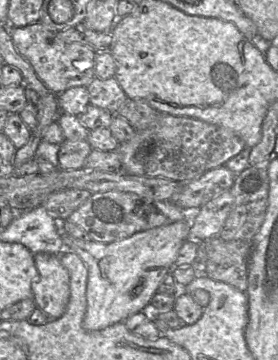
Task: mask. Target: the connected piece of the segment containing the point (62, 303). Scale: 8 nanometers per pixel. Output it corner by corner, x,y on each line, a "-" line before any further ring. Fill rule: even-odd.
37,253
34,262
38,275
32,282
32,298
49,319
58,319
69,302
69,273
56,254

